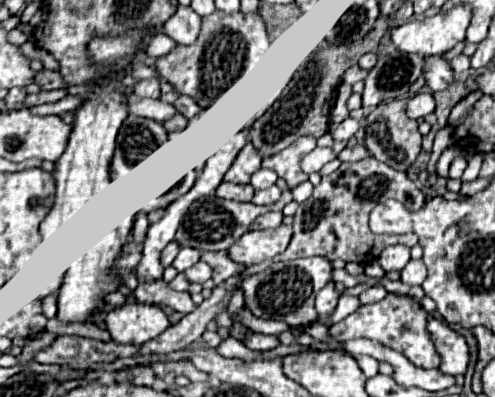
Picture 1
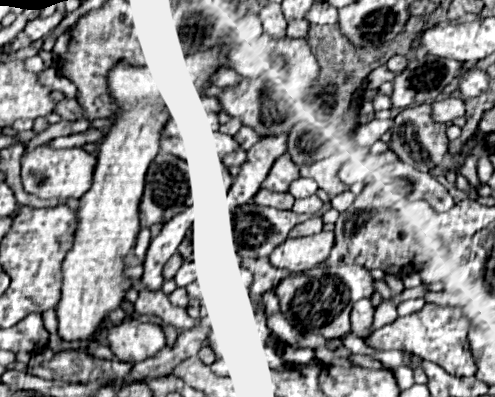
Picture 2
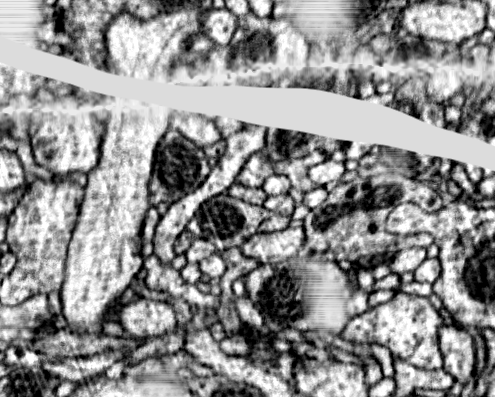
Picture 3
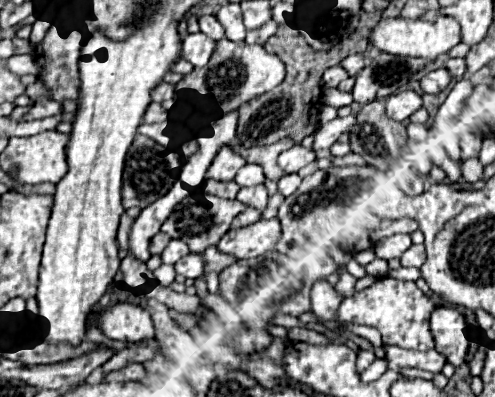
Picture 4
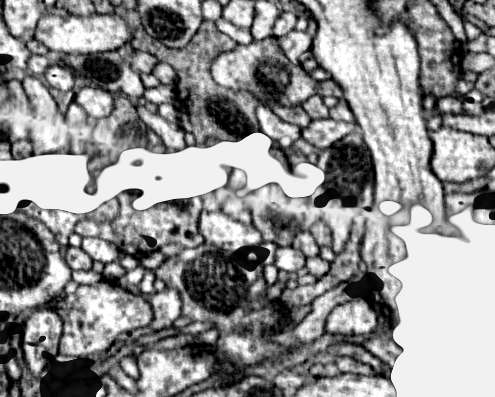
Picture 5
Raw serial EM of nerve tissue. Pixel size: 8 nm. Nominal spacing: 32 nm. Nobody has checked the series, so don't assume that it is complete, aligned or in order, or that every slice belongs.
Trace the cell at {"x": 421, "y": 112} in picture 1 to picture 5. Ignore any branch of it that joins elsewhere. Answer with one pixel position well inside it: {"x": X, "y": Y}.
{"x": 97, "y": 103}

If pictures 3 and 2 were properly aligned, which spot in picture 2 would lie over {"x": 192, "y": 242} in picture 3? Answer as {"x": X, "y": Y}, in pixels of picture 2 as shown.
{"x": 183, "y": 264}

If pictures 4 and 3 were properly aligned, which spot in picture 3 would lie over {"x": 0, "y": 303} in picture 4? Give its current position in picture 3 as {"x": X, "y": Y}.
{"x": 21, "y": 298}

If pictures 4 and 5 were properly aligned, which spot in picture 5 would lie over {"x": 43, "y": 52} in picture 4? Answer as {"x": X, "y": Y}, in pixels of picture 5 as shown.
{"x": 452, "y": 48}

